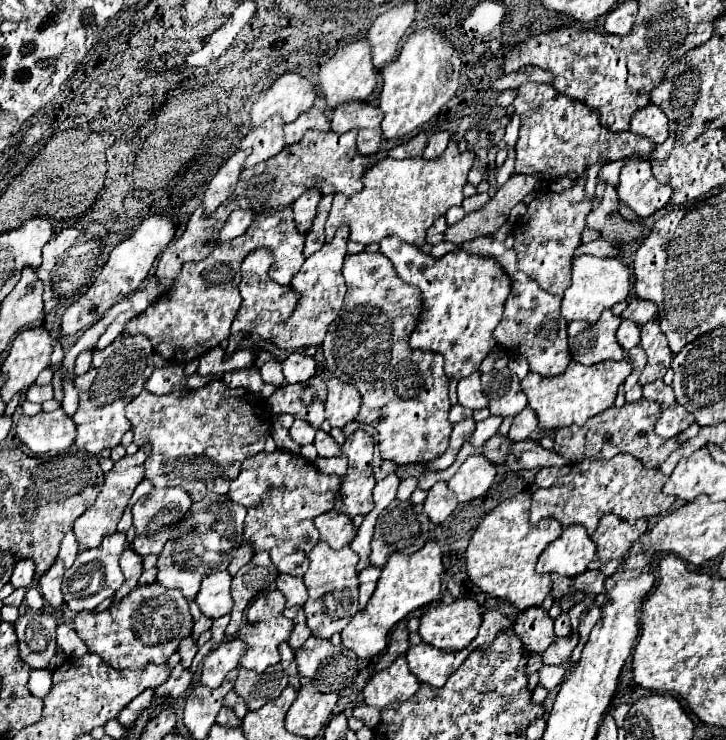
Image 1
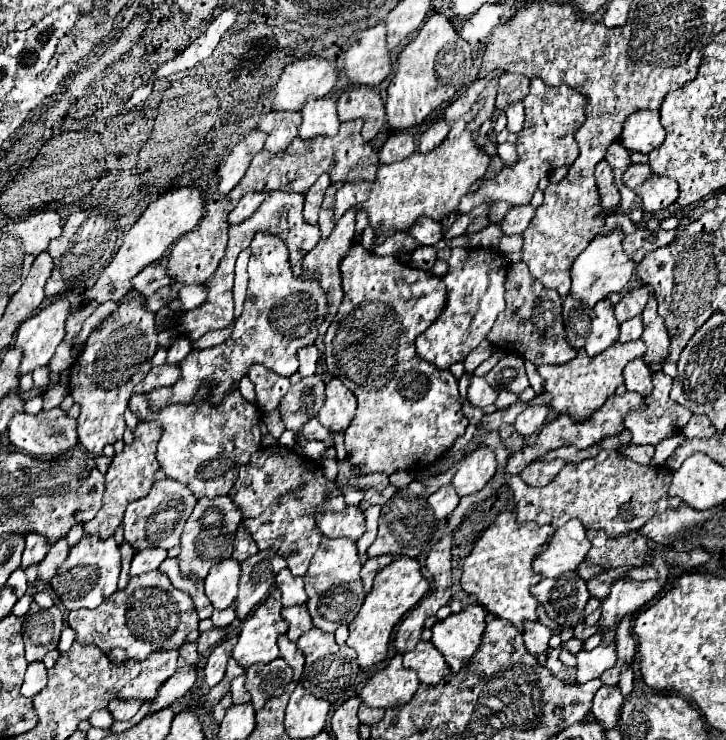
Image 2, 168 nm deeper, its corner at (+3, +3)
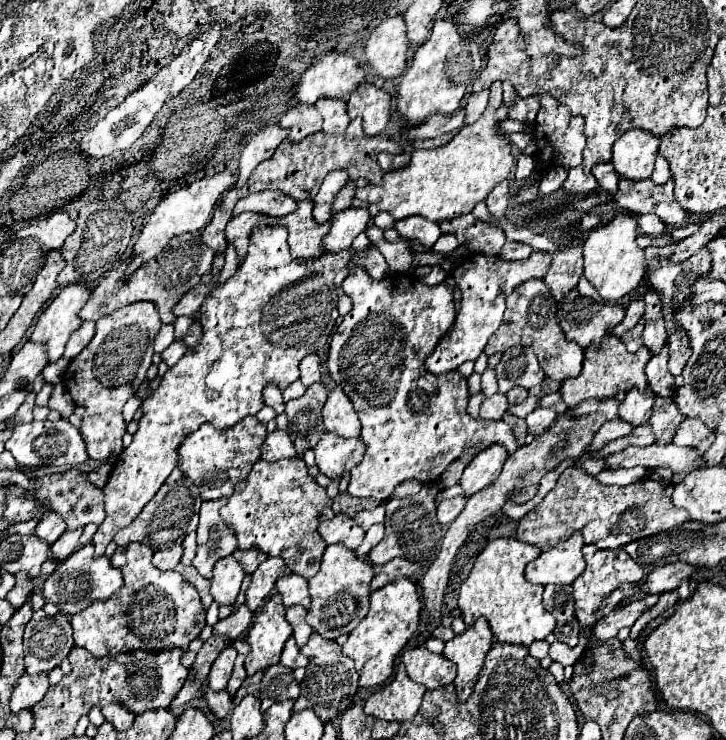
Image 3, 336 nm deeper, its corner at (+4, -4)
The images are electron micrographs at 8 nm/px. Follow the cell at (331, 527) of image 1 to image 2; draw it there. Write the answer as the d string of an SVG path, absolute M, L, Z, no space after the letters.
M348 506L342 512L316 514L316 526L326 538L350 538L358 540L364 534L364 516L358 508Z

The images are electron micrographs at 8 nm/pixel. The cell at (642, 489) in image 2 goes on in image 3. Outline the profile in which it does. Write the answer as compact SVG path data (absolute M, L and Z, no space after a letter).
M569 467L561 473L557 485L547 493L547 497L519 521L517 539L537 545L541 551L549 551L557 543L569 539L575 531L581 531L585 543L593 543L599 549L619 549L631 541L643 539L645 535L675 529L689 519L687 511L673 507L671 493L673 485L649 477L623 487L601 485L583 469Z

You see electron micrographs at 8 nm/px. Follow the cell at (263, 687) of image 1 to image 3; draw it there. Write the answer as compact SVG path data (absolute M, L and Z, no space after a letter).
M277 663L265 669L265 677L261 681L261 709L269 709L277 701L297 699L299 683L293 677L293 669Z

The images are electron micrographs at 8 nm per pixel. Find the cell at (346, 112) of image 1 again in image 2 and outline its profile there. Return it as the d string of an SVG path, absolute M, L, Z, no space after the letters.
M360 86L360 88L352 88L348 92L344 92L338 98L338 118L340 122L350 122L356 118L364 120L364 128L362 128L362 138L366 142L370 142L380 128L384 126L384 102L378 94L376 88L368 88L368 86Z

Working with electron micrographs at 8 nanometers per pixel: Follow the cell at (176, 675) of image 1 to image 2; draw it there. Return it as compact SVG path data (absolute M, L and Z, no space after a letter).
M184 644L180 648L180 658L178 658L178 666L194 666L198 662L198 652L196 652L196 644Z

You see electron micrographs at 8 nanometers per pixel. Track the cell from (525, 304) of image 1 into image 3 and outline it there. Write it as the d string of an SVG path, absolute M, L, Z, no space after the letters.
M529 279L521 283L509 297L507 297L507 311L503 317L501 327L489 339L485 353L493 355L497 351L507 351L513 345L531 347L541 363L545 375L553 381L565 381L569 377L579 377L583 365L583 349L575 341L567 341L559 323L557 323L557 301L553 299L551 291L547 289L543 279Z

